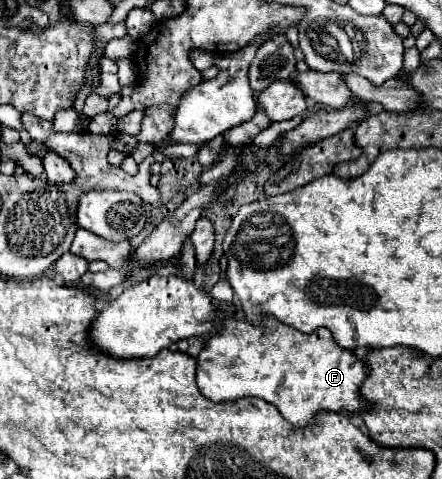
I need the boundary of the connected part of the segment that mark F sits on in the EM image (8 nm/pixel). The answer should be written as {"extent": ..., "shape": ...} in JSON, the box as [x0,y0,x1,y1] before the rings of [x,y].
{"extent":[197,314,367,428],"shape":[[[227,314],[219,332],[215,332],[203,350],[197,356],[197,386],[199,392],[213,402],[233,402],[239,398],[261,398],[281,412],[285,420],[289,420],[295,428],[305,428],[311,424],[313,414],[317,410],[339,412],[341,408],[349,412],[367,410],[367,402],[359,398],[359,386],[367,376],[361,360],[353,356],[351,350],[343,350],[333,342],[333,336],[325,328],[317,328],[311,334],[303,334],[287,324],[277,322],[275,318],[265,316],[265,326],[255,326],[247,318],[237,318],[235,314]]]}

